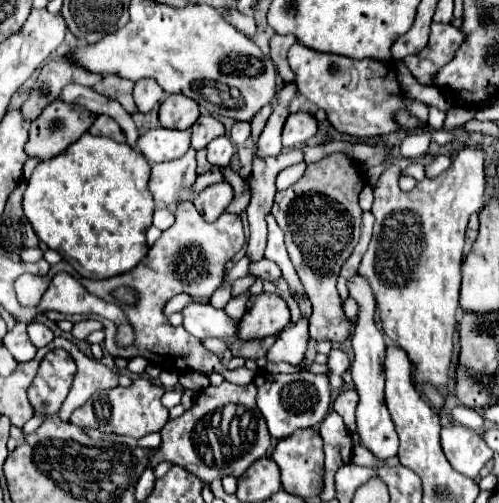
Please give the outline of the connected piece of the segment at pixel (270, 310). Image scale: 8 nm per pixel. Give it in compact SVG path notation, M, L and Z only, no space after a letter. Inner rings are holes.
M274 293L252 295L240 321L240 339L262 339L280 333L290 323L286 301Z

